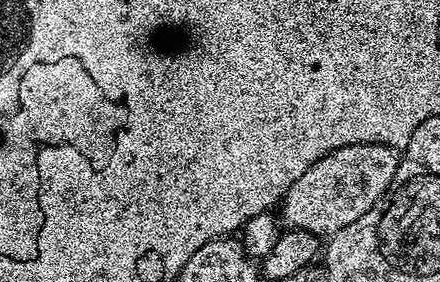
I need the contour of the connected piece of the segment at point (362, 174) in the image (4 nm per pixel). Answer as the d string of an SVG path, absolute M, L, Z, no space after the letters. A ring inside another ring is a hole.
M349 145L324 155L288 191L280 202L280 221L286 229L315 233L319 239L356 223L375 205L392 183L400 157L386 145Z

